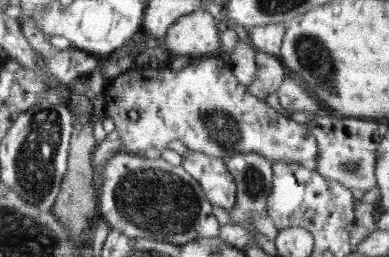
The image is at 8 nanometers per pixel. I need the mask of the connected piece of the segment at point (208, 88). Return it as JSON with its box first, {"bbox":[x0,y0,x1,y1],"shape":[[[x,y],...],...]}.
{"bbox":[105,56,318,168],"shape":[[[225,56],[201,58],[195,67],[185,66],[179,72],[161,66],[153,70],[149,66],[137,64],[108,83],[105,90],[105,116],[111,118],[118,130],[122,150],[131,154],[143,155],[149,148],[167,148],[169,142],[179,140],[195,152],[226,161],[234,154],[255,152],[273,163],[290,162],[314,168],[318,159],[317,139],[311,134],[308,125],[299,124],[289,117],[276,112],[269,104],[261,102],[247,92],[233,75],[231,64]]]}

